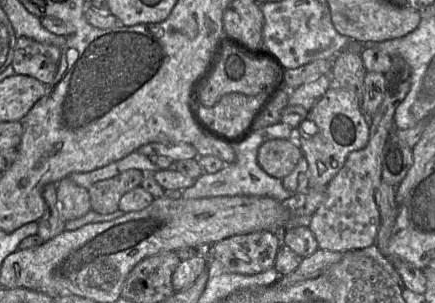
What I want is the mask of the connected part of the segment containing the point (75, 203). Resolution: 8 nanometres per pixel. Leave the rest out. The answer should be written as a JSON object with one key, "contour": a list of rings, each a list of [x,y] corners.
{"contour":[[[69,177],[56,183],[59,211],[64,220],[74,220],[91,210],[88,190],[78,186]]]}

